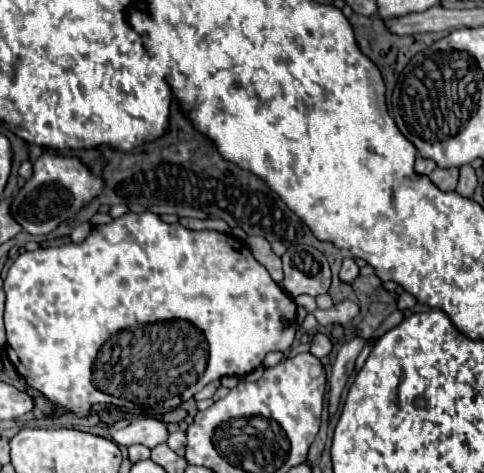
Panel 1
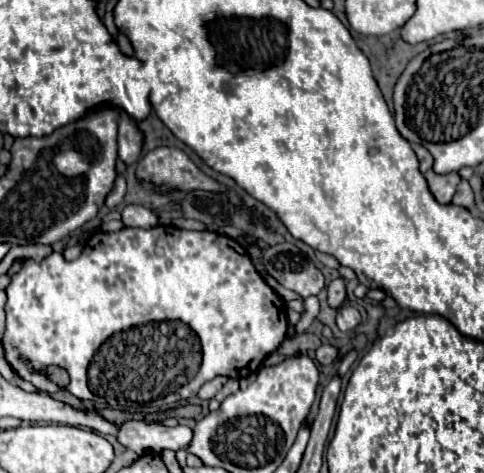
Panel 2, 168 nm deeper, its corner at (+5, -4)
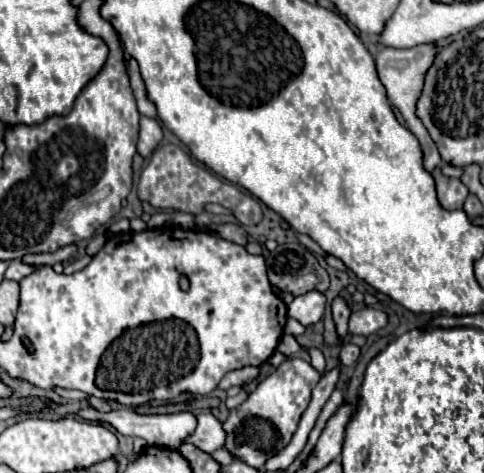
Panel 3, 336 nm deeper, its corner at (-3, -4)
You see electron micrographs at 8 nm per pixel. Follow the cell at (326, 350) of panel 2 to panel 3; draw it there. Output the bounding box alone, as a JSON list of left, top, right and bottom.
[338,344,360,366]

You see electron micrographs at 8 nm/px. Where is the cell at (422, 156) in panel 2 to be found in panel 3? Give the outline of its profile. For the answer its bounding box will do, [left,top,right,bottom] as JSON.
[376,44,442,172]

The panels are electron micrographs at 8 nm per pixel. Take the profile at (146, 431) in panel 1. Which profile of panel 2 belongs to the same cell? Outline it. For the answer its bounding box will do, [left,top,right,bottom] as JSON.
[118,422,192,456]

